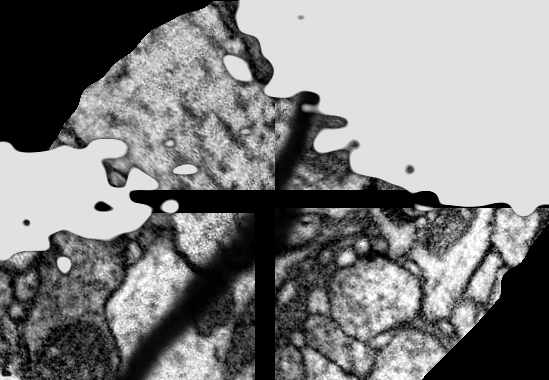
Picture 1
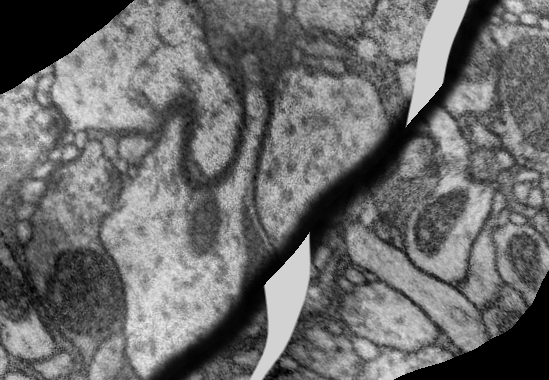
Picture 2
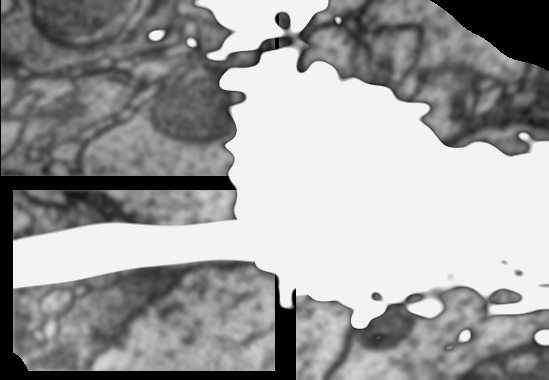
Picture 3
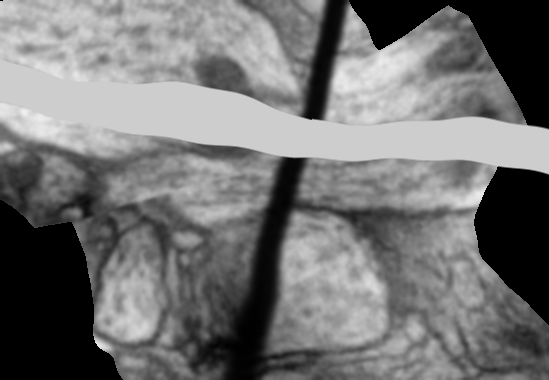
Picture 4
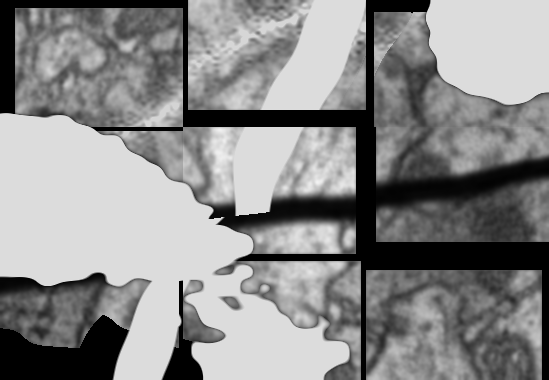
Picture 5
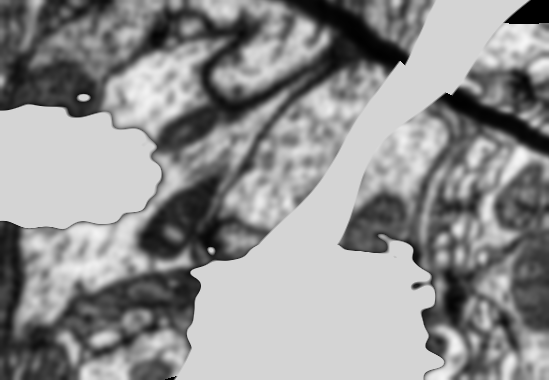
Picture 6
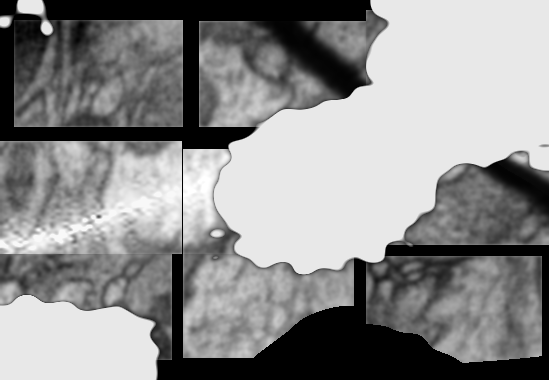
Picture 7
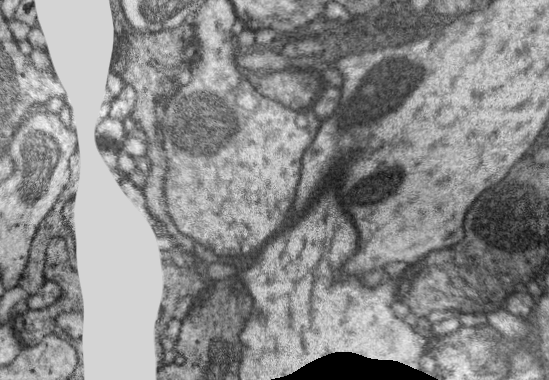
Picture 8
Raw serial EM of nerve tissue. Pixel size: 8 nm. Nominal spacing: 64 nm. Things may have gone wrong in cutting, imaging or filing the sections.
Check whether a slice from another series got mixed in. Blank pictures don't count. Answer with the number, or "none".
none

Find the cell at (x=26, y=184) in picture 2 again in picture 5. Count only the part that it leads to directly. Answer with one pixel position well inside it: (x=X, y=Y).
(x=472, y=333)

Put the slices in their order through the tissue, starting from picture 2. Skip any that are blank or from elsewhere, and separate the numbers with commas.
2, 6, 8, 1, 7, 3, 4, 5

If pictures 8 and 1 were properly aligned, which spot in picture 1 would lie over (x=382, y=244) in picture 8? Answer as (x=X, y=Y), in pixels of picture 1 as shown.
(x=164, y=264)

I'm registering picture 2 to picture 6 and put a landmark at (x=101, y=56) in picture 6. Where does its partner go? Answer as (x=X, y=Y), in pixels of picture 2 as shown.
(x=79, y=226)

